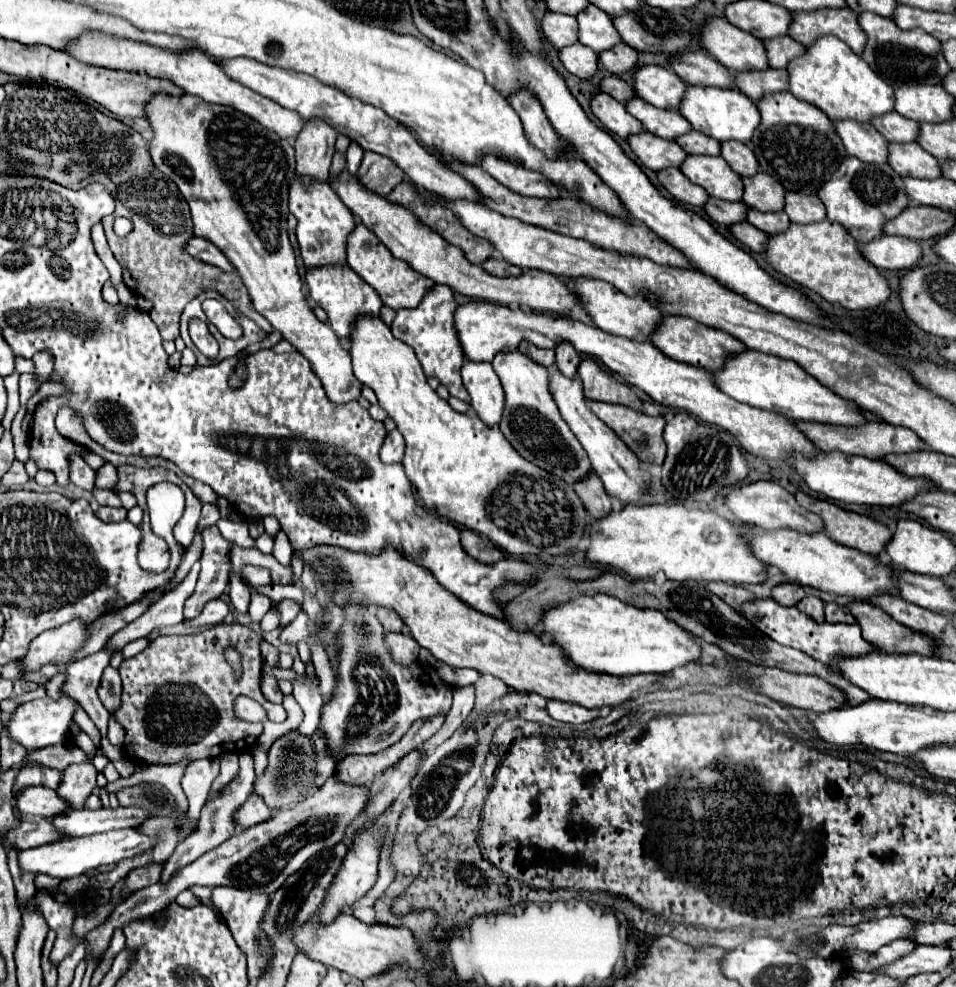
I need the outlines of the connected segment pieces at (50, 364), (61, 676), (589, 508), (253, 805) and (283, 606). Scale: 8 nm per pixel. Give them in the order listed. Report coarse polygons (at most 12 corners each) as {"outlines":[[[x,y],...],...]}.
{"outlines":[[[48,350],[32,356],[40,380],[52,374],[54,356]],[[58,672],[46,684],[50,698],[64,698],[66,674]],[[598,476],[576,482],[586,512],[606,516],[610,496]],[[256,794],[238,810],[236,822],[250,828],[272,816]],[[282,600],[272,608],[280,616],[280,628],[300,612],[294,600]]]}

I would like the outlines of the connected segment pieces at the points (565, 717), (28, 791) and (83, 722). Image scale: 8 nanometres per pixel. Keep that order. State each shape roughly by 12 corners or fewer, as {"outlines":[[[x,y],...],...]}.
{"outlines":[[[548,700],[554,720],[582,724],[598,716],[578,704]],[[28,786],[14,796],[22,816],[66,812],[54,790]],[[76,702],[74,722],[96,742],[100,734],[86,710]]]}

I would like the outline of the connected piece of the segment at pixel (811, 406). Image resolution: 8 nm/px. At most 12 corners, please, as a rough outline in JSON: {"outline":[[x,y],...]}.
{"outline":[[746,350],[714,382],[738,402],[850,428],[856,402],[796,362]]}

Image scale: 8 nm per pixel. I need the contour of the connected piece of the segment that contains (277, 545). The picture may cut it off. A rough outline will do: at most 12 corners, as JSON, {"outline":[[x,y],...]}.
{"outline":[[280,530],[274,538],[272,556],[280,564],[290,564],[292,546]]}

